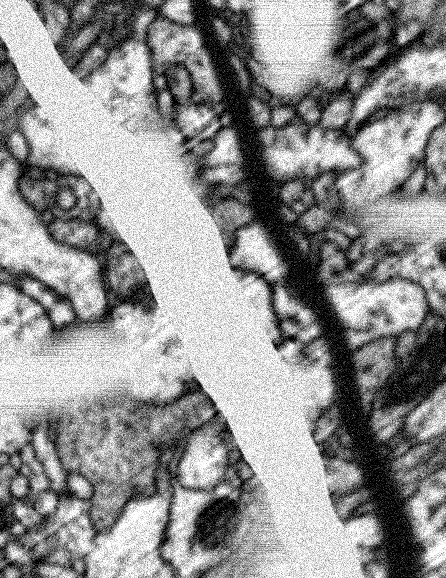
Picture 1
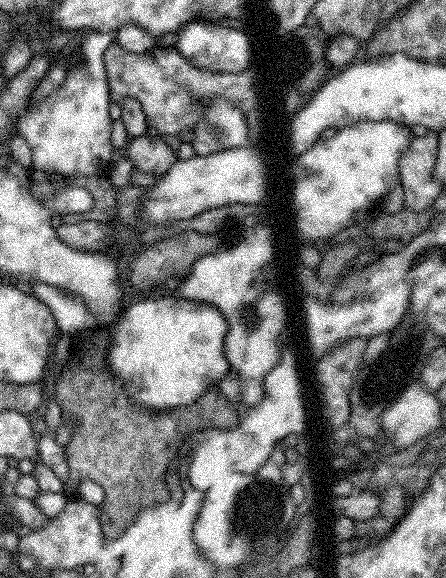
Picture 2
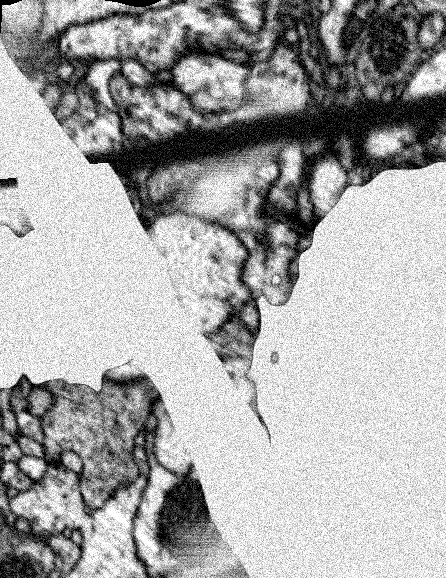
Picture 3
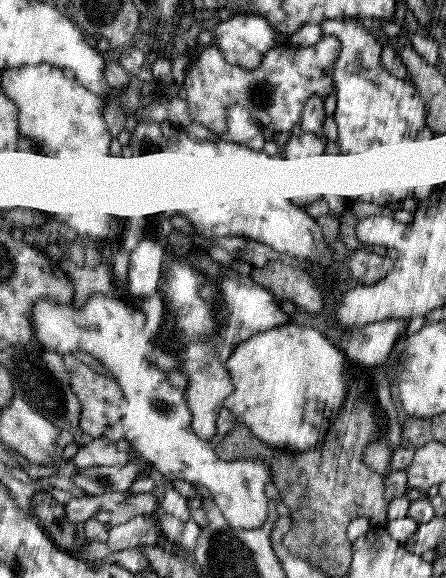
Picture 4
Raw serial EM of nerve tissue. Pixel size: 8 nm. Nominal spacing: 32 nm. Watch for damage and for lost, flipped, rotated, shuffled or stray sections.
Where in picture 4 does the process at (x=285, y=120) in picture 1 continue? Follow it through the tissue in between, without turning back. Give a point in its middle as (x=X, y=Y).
(x=161, y=70)

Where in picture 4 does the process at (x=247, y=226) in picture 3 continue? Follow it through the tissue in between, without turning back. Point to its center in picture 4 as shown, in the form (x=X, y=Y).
(x=244, y=311)

